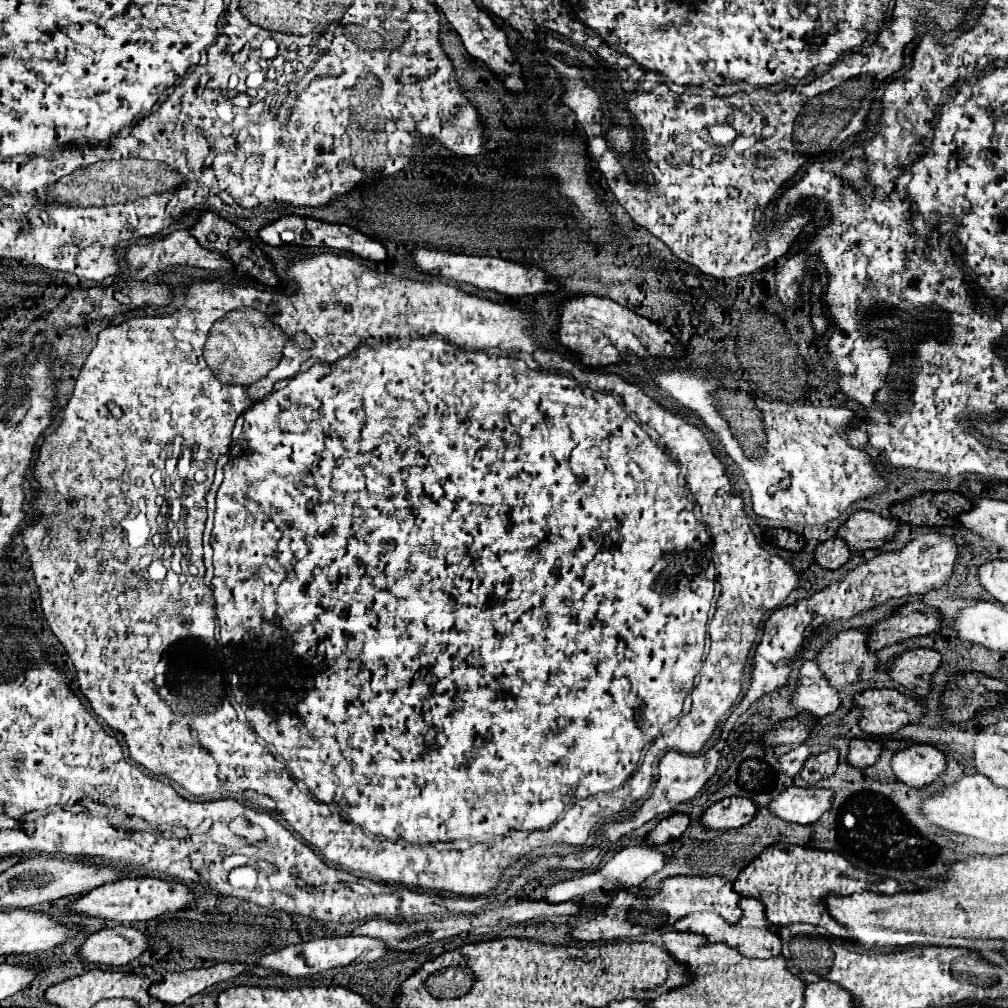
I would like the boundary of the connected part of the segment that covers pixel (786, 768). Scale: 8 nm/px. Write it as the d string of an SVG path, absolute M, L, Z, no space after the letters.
M799 745L799 747L791 749L789 753L785 753L785 755L779 759L781 771L783 771L785 775L789 775L789 777L795 777L795 775L801 771L801 767L803 767L803 763L805 763L805 759L807 759L809 755L811 755L811 751L807 749L807 745Z

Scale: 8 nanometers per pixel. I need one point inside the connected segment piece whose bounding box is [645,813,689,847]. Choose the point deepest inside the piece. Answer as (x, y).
(671, 827)

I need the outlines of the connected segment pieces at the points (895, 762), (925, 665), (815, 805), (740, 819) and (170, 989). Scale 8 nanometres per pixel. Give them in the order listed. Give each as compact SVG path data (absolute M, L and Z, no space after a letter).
M907 745L891 757L893 773L911 787L933 783L945 769L945 755L933 745Z
M915 647L895 655L891 665L887 667L887 675L905 689L925 697L929 691L929 679L937 669L939 661L941 655L937 651Z
M789 787L785 791L781 791L777 797L773 797L767 805L769 813L785 819L785 821L793 821L793 823L801 823L801 825L811 825L815 821L819 821L819 817L831 809L831 801L833 801L833 791L829 789L817 789L817 787Z
M725 797L707 807L699 821L707 829L737 829L747 825L753 819L755 811L757 807L751 799Z
M217 963L207 969L189 969L189 971L167 971L161 981L155 981L149 987L149 995L165 1001L165 1005L183 1003L187 997L201 993L203 989L233 979L243 971L253 971L253 965L241 963Z

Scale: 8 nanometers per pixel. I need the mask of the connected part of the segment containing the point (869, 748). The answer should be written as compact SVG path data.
M851 739L849 741L849 753L847 763L855 769L865 769L877 761L881 753L881 745L873 739Z

